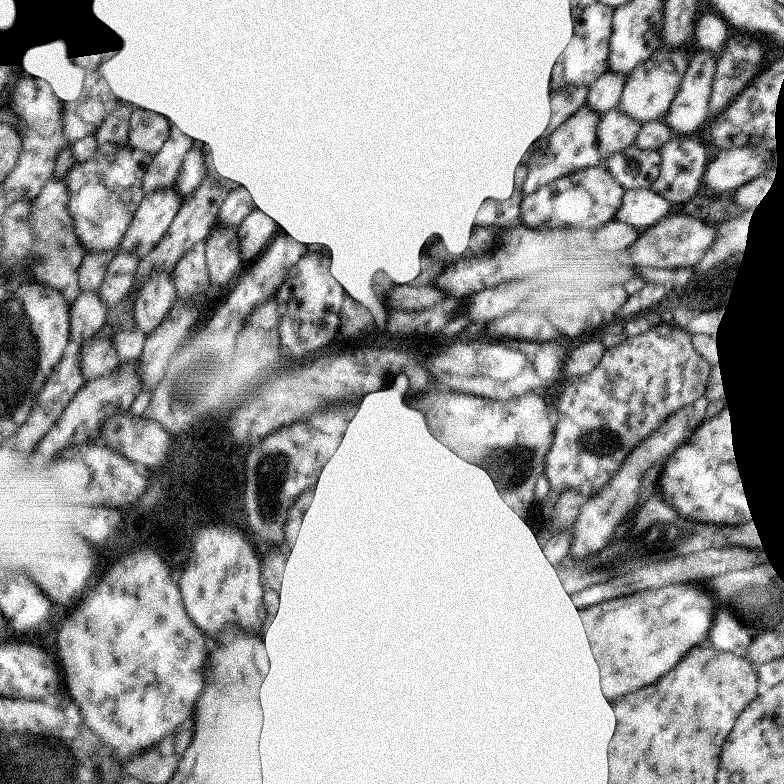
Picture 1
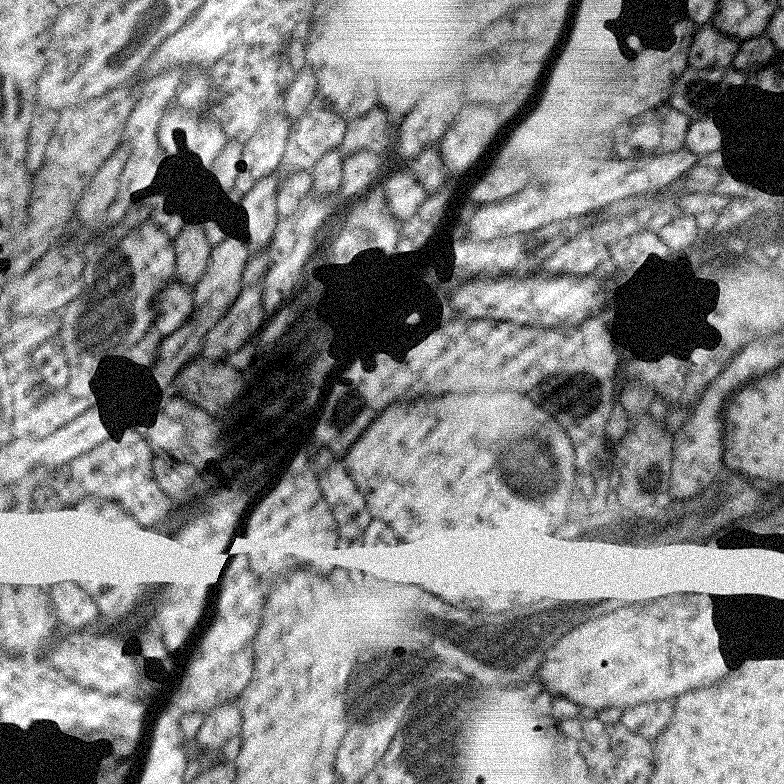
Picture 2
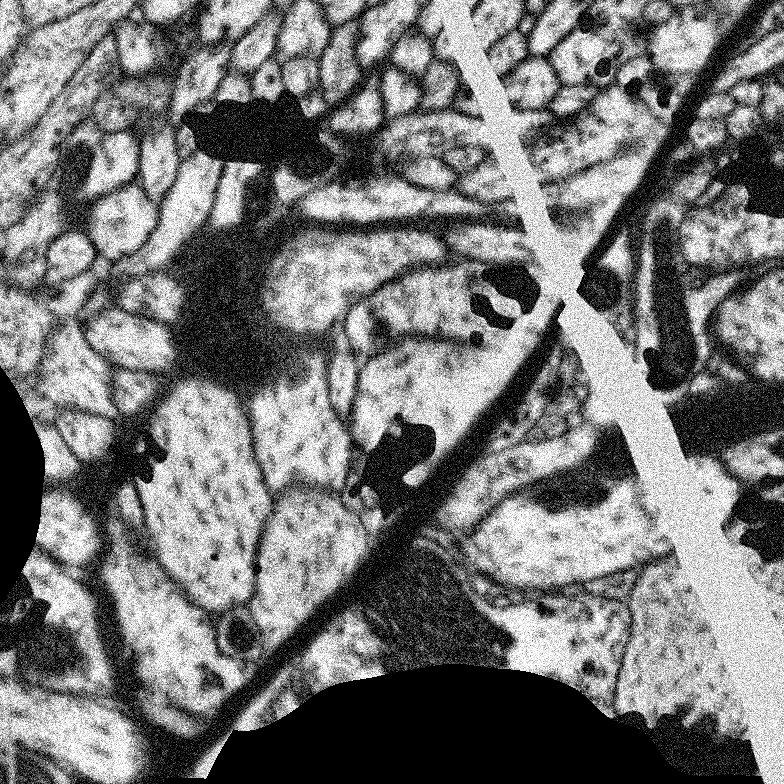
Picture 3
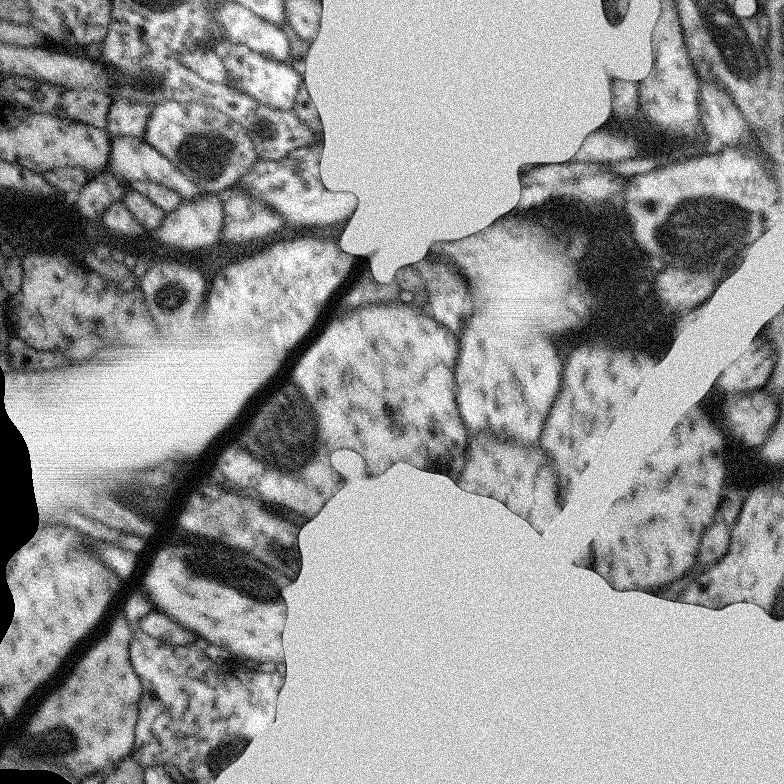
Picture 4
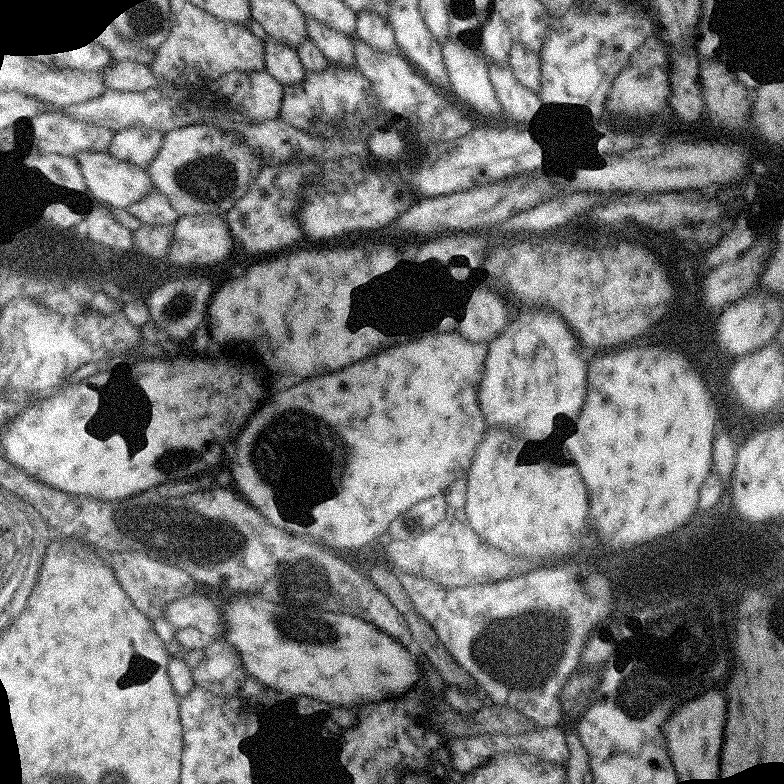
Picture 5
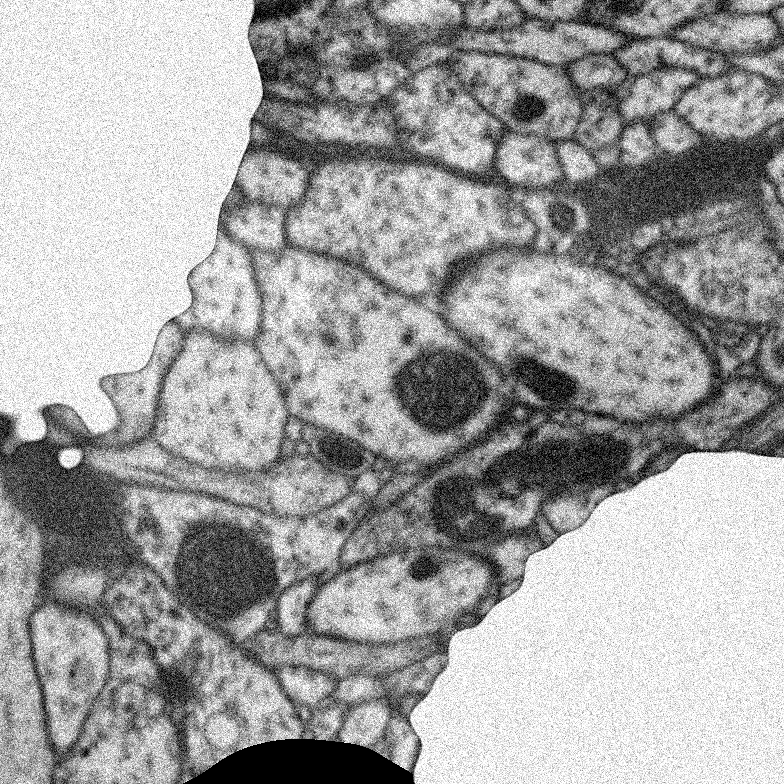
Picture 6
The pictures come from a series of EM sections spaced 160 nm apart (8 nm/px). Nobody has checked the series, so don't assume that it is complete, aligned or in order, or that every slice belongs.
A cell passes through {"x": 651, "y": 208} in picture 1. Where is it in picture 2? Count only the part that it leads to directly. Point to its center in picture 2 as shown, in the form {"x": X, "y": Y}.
{"x": 705, "y": 138}

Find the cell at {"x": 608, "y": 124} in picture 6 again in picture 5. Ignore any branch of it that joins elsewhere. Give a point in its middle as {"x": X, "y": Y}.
{"x": 152, "y": 210}

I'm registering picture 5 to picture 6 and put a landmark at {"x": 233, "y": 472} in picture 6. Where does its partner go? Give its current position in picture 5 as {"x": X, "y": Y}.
{"x": 518, "y": 534}

